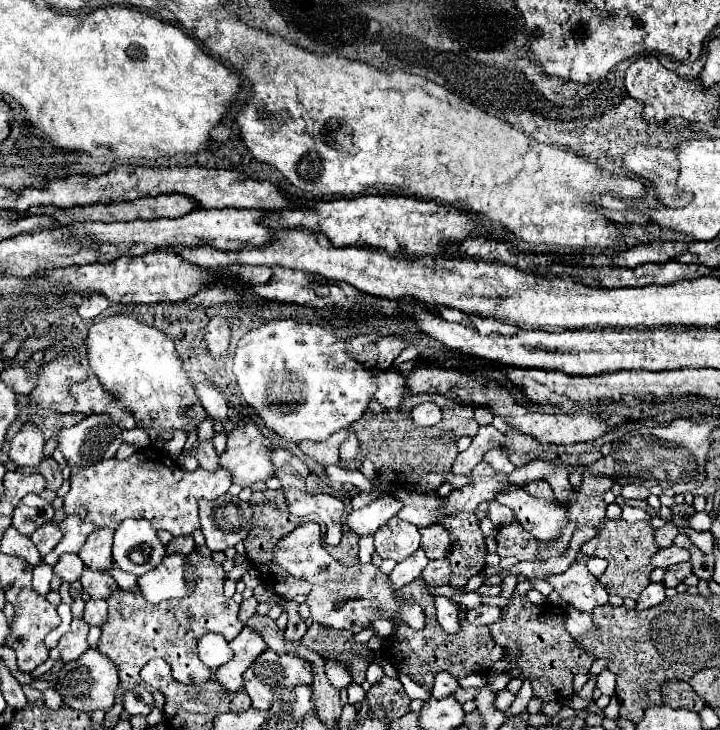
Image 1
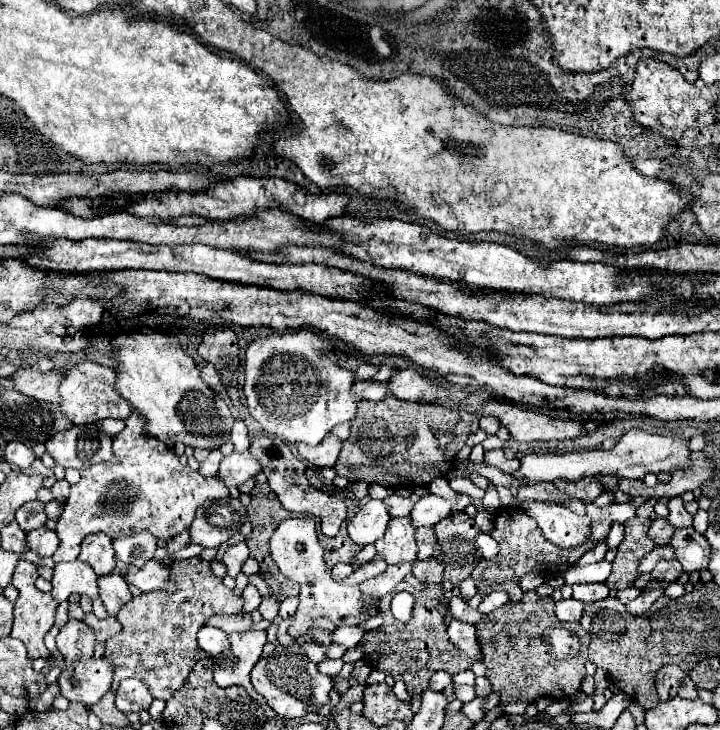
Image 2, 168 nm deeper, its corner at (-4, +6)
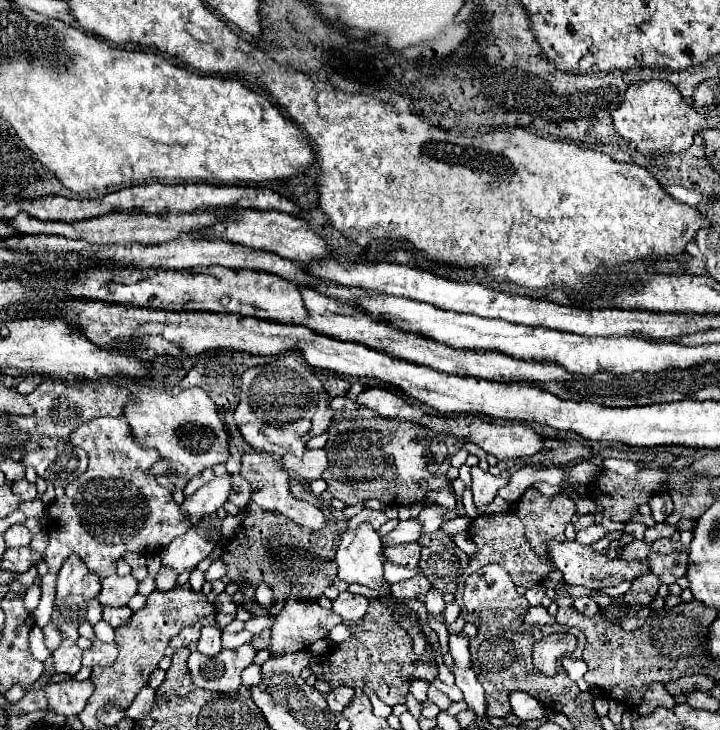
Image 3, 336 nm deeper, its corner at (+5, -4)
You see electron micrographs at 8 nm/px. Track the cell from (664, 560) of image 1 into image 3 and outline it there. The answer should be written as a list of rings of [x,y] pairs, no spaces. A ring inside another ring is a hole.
[[[549,540],[547,542],[547,552],[549,552],[549,560],[555,564],[555,568],[559,568],[563,572],[563,578],[567,584],[581,584],[587,588],[605,588],[605,586],[617,586],[625,580],[633,582],[635,578],[651,572],[651,568],[643,562],[643,560],[609,560],[607,556],[597,556],[597,552],[591,546],[583,546],[577,540],[565,540],[565,542],[557,542],[557,540]]]

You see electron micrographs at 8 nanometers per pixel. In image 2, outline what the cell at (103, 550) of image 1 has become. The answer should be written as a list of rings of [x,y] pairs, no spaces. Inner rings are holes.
[[[90,534],[80,544],[80,556],[82,562],[90,564],[92,570],[98,576],[108,576],[114,572],[114,548],[112,540],[106,534]]]

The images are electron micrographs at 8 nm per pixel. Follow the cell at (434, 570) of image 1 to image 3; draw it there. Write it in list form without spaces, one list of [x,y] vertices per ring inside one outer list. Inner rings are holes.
[[[417,574],[417,576],[409,578],[409,580],[393,584],[391,594],[397,596],[397,598],[415,598],[419,594],[425,594],[429,588],[431,588],[429,580],[423,574]]]

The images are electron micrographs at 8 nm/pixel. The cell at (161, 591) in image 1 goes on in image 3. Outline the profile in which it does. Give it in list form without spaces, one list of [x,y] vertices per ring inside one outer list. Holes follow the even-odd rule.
[[[129,574],[129,576],[107,576],[101,578],[101,592],[97,596],[97,600],[101,602],[101,606],[123,606],[127,604],[135,594],[137,594],[137,580]]]

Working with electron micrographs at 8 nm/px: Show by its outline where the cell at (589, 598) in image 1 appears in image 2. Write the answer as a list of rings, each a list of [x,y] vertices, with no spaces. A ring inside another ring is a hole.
[[[574,584],[572,590],[574,590],[572,598],[580,602],[596,602],[596,600],[606,598],[610,592],[606,584]]]

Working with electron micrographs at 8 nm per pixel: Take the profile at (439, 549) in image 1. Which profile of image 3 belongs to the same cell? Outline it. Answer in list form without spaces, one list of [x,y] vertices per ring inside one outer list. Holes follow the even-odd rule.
[[[417,542],[397,544],[397,546],[387,546],[385,548],[385,558],[387,560],[391,560],[395,564],[401,564],[401,566],[407,566],[411,570],[417,568],[419,556],[421,556],[421,548],[419,548]]]

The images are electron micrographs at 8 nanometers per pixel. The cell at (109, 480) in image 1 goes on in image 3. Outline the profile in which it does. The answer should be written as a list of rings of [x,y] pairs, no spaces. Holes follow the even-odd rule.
[[[123,416],[95,418],[71,432],[69,440],[89,454],[89,468],[67,486],[65,496],[47,508],[49,544],[45,562],[51,574],[57,574],[73,552],[81,556],[89,570],[105,578],[115,572],[123,552],[145,554],[145,550],[161,550],[175,536],[189,530],[191,524],[173,500],[171,490],[163,488],[157,476],[149,472],[159,460],[159,452],[141,448]]]

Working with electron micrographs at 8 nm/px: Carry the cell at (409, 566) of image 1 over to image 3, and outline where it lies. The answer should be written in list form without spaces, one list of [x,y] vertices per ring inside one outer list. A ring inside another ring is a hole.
[[[349,590],[341,592],[337,596],[337,600],[333,602],[333,610],[347,622],[347,620],[359,620],[367,608],[369,608],[371,598],[363,596],[363,594],[353,594]]]

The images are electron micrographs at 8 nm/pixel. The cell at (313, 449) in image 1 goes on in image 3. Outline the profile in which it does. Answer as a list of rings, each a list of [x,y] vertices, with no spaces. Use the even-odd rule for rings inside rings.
[[[307,450],[301,458],[287,454],[283,456],[283,466],[291,472],[295,472],[297,476],[301,476],[303,480],[317,480],[321,478],[323,470],[327,468],[327,452],[325,450]]]

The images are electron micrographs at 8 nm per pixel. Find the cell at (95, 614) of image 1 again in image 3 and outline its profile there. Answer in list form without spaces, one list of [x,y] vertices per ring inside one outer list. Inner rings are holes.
[[[93,638],[93,646],[83,652],[83,666],[95,668],[95,666],[109,666],[117,658],[117,644],[105,644]]]

